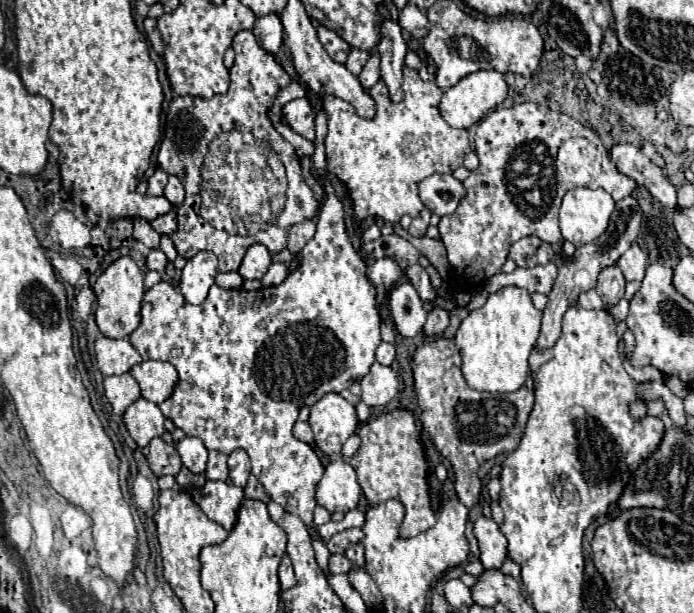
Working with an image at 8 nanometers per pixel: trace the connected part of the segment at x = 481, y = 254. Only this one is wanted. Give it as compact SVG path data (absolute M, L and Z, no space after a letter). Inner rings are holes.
M531 102L515 104L511 108L497 108L485 116L477 124L475 154L479 156L479 166L469 174L469 178L463 180L465 196L461 198L457 212L443 216L439 222L439 234L447 248L447 260L453 268L451 276L455 276L455 282L467 290L479 290L491 276L495 276L505 264L511 244L523 236L539 236L543 242L553 246L561 244L563 236L557 214L561 198L567 190L577 186L603 188L613 196L613 200L623 200L625 196L631 196L635 188L639 188L635 180L617 172L603 142L593 130L585 128L563 112L555 112L547 106Z

